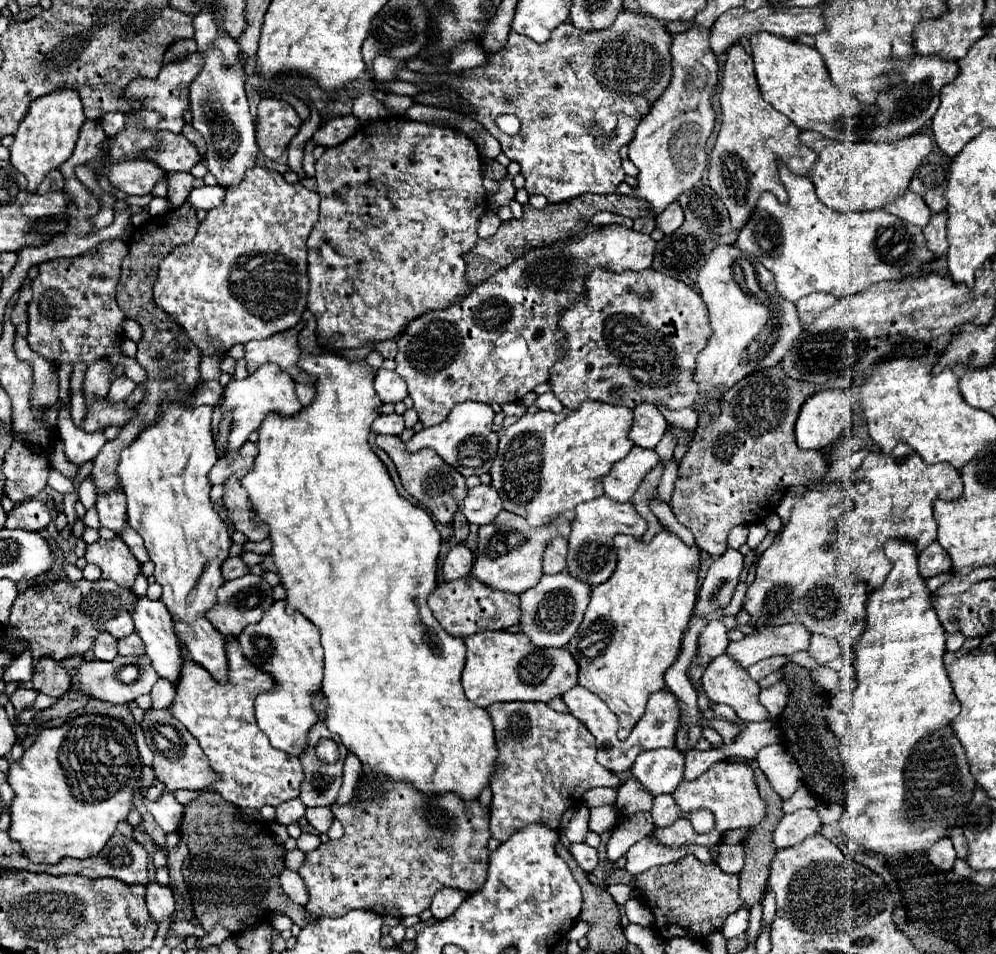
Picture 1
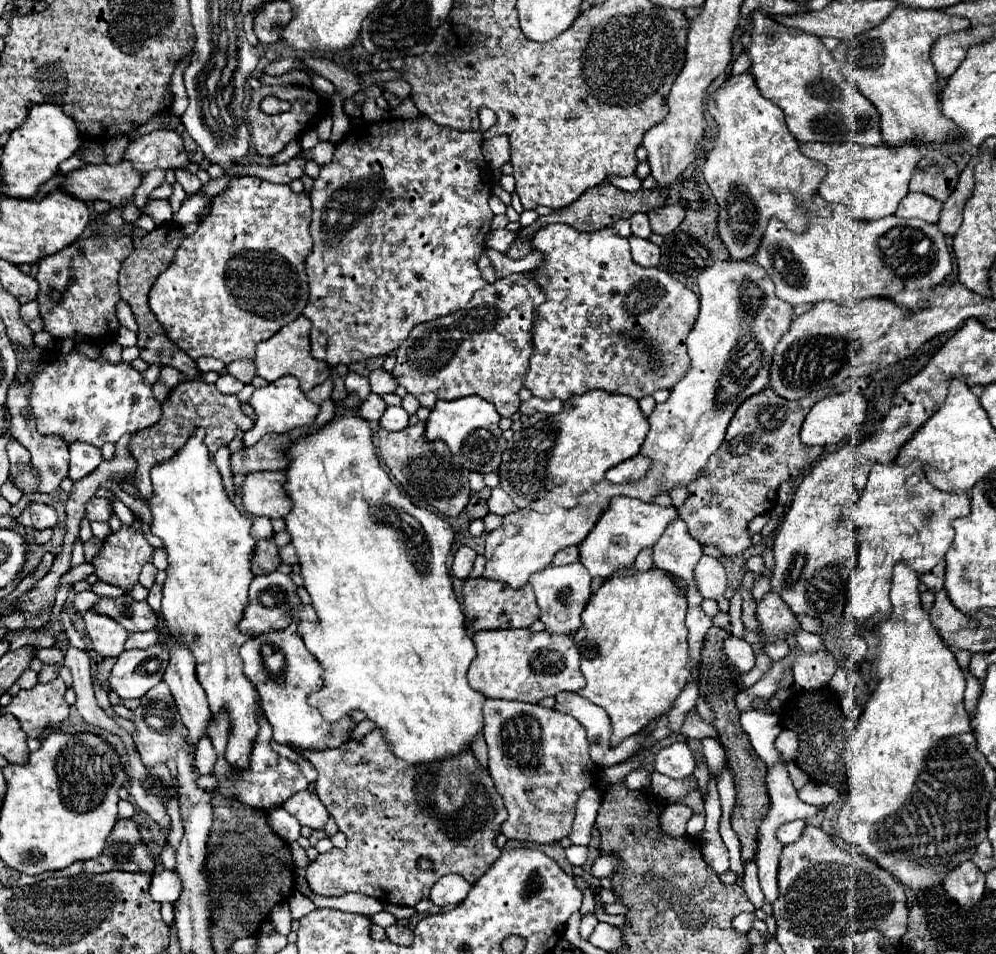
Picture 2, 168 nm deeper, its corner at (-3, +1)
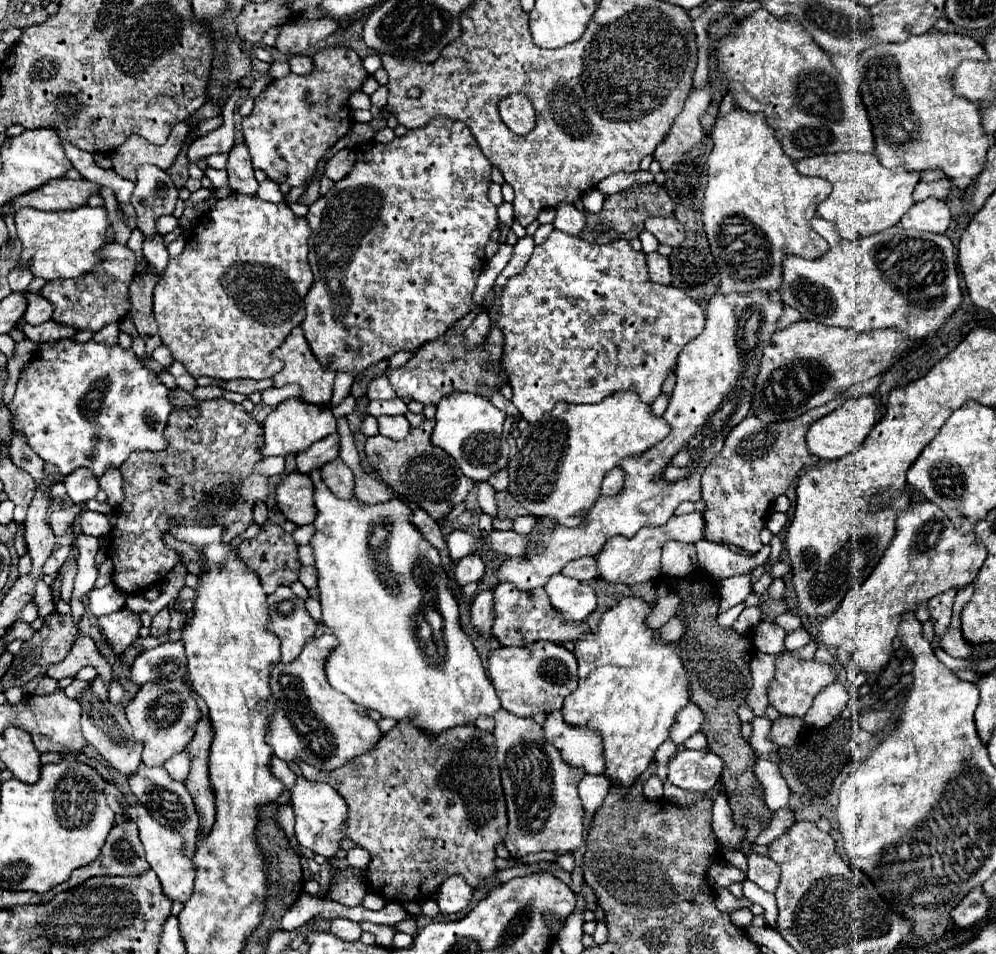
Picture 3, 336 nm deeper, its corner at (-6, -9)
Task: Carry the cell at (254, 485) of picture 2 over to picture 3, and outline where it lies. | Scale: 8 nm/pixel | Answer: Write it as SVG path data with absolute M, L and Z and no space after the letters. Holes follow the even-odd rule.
M294 472L284 476L276 488L280 512L298 526L314 522L314 516L318 510L314 508L312 490L314 490L314 484L308 474Z

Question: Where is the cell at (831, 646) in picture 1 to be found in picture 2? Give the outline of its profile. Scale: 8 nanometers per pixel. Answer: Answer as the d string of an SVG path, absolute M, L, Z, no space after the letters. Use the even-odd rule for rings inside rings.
M801 630L801 632L797 632L795 638L797 638L801 650L807 652L807 654L815 654L815 652L827 650L827 646L825 646L825 642L823 642L823 638L819 634L811 634L811 632L803 632Z

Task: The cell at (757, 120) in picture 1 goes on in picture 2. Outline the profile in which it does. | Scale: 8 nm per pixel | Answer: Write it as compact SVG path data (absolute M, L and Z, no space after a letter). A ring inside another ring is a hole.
M751 72L729 76L723 82L723 86L719 86L709 96L707 108L711 116L715 118L719 132L717 132L713 150L707 154L703 176L719 204L719 236L725 242L729 256L733 260L751 260L759 246L763 230L767 226L767 220L771 216L779 218L793 232L805 230L805 216L803 216L803 210L797 206L797 202L803 202L803 206L809 206L813 210L811 198L817 194L817 188L827 174L827 166L801 154L799 142L787 130L783 110L775 106L771 100L765 100L761 96Z

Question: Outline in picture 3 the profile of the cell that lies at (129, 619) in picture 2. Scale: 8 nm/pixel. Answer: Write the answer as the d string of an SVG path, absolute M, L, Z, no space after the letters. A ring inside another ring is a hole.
M164 608L154 616L150 632L152 632L152 636L162 636L168 630L170 630L170 608Z

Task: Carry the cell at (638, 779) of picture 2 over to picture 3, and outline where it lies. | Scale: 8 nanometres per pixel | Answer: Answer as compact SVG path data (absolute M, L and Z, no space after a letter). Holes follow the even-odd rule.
M650 776L646 786L644 786L644 796L650 800L662 798L662 780L658 776Z

